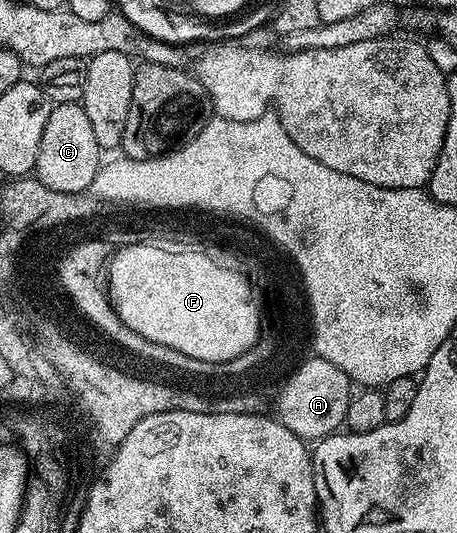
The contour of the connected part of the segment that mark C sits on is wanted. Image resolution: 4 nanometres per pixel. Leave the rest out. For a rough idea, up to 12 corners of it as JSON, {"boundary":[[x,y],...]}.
{"boundary":[[81,103],[53,105],[33,175],[86,192],[103,163]]}

